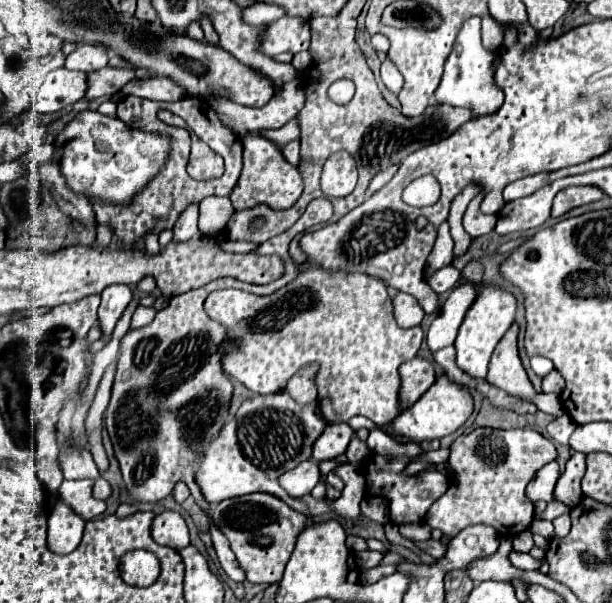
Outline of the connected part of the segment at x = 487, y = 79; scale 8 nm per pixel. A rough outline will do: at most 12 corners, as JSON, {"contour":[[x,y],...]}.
{"contour":[[467,18],[445,62],[435,104],[495,112],[495,54],[481,18]]}

